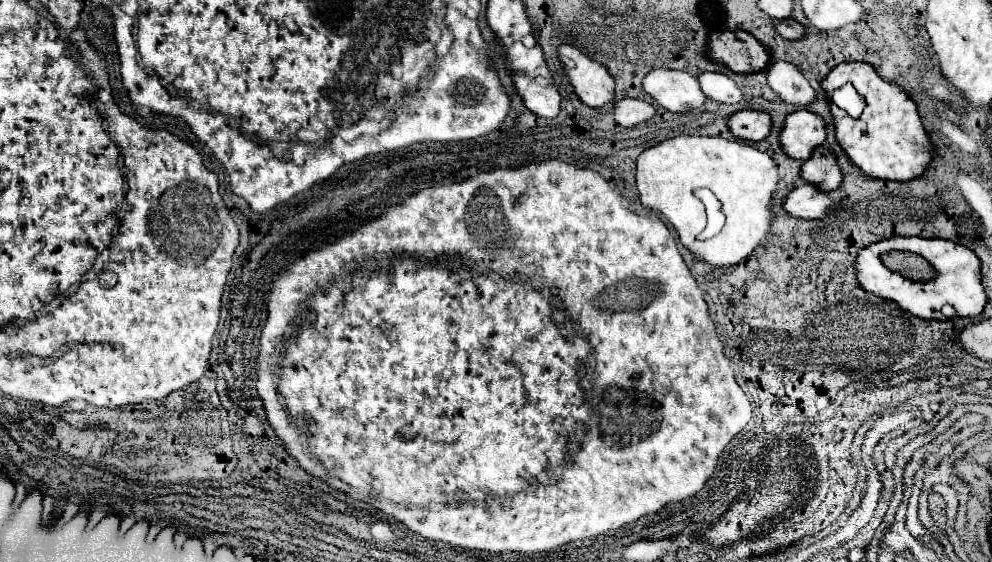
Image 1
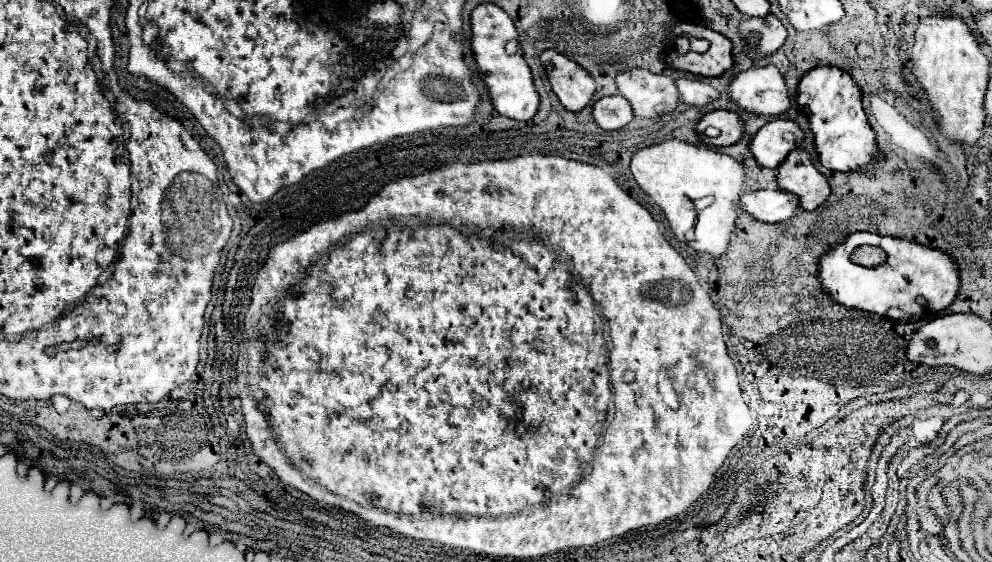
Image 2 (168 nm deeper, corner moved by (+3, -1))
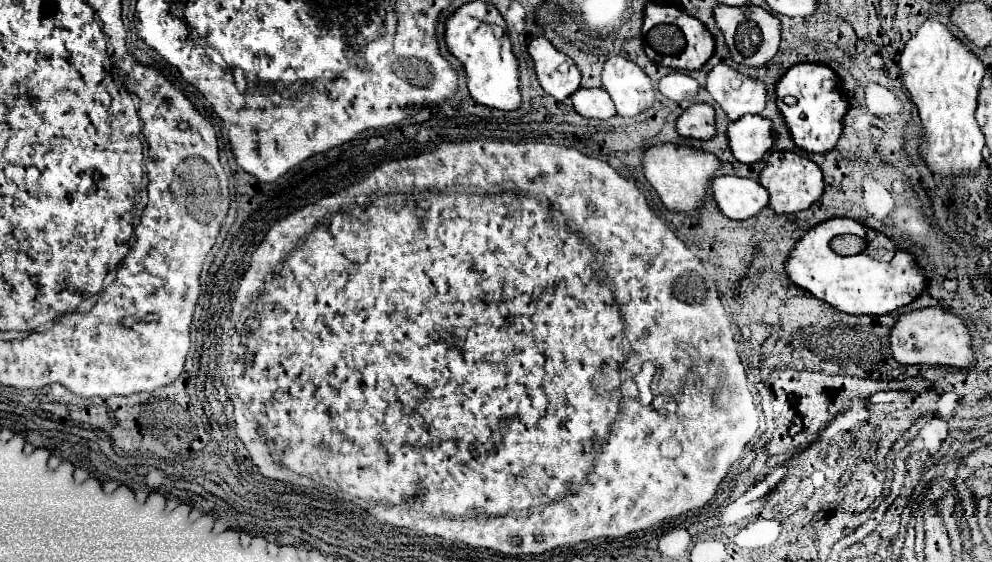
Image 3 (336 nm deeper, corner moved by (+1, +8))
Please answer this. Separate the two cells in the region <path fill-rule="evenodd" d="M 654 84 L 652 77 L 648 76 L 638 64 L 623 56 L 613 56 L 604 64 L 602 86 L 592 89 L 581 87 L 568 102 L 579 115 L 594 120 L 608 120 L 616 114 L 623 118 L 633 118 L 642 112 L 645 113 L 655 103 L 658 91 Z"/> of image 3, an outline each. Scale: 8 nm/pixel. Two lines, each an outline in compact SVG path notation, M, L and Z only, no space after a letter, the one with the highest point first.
M623 56L610 57L604 64L601 87L610 93L617 116L633 118L650 109L658 96L654 84L638 64Z
M581 87L568 102L579 115L594 120L608 120L617 114L610 93L602 87L592 89Z

